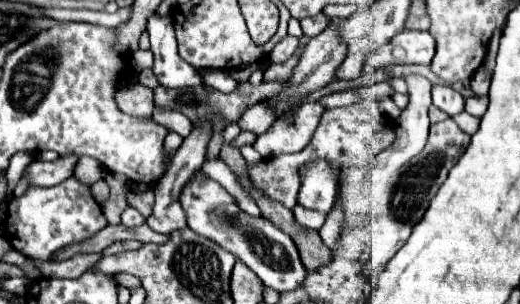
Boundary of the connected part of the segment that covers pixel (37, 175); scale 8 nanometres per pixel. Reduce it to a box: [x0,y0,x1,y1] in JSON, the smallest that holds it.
[26,155,78,185]

